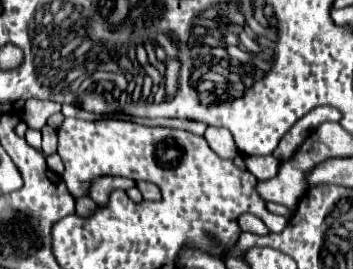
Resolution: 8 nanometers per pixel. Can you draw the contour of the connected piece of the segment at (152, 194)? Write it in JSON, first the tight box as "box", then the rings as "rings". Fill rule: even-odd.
{"box":[134,182,162,200],"rings":[[[134,182],[134,184],[140,188],[140,192],[142,192],[144,200],[160,200],[160,198],[162,198],[160,188],[158,188],[158,186],[154,186],[152,182]]]}

